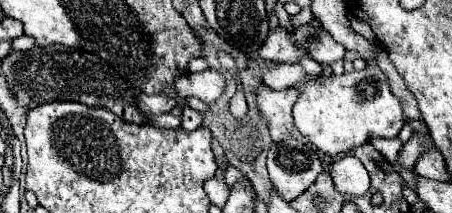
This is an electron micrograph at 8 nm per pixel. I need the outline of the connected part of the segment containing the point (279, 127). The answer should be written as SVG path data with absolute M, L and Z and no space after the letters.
M261 85L257 89L257 103L259 103L263 117L269 121L269 131L271 131L273 141L301 137L293 125L293 115L291 115L291 107L297 97L299 97L299 87L273 91L267 85Z

